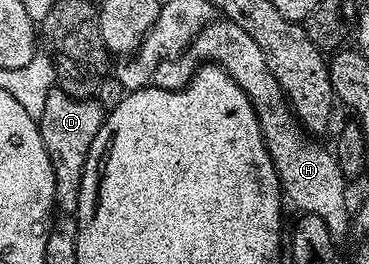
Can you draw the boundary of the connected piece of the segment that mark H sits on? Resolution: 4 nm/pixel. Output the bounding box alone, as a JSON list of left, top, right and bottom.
[151,17,351,243]

